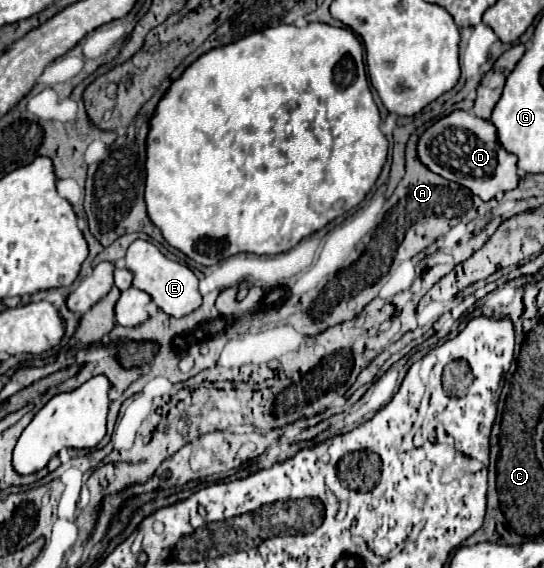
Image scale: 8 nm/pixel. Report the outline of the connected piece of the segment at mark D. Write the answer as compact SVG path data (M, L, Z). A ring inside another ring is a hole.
M455 110L453 114L435 122L419 140L417 152L421 162L435 174L469 188L483 202L495 198L499 192L517 188L517 158L503 150L497 130L489 120L477 118L473 112Z

